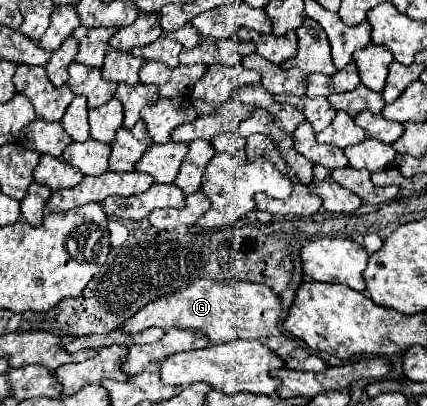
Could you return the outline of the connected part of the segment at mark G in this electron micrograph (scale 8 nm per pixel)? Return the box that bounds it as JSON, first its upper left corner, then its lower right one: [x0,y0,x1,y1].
[123,280,325,372]

